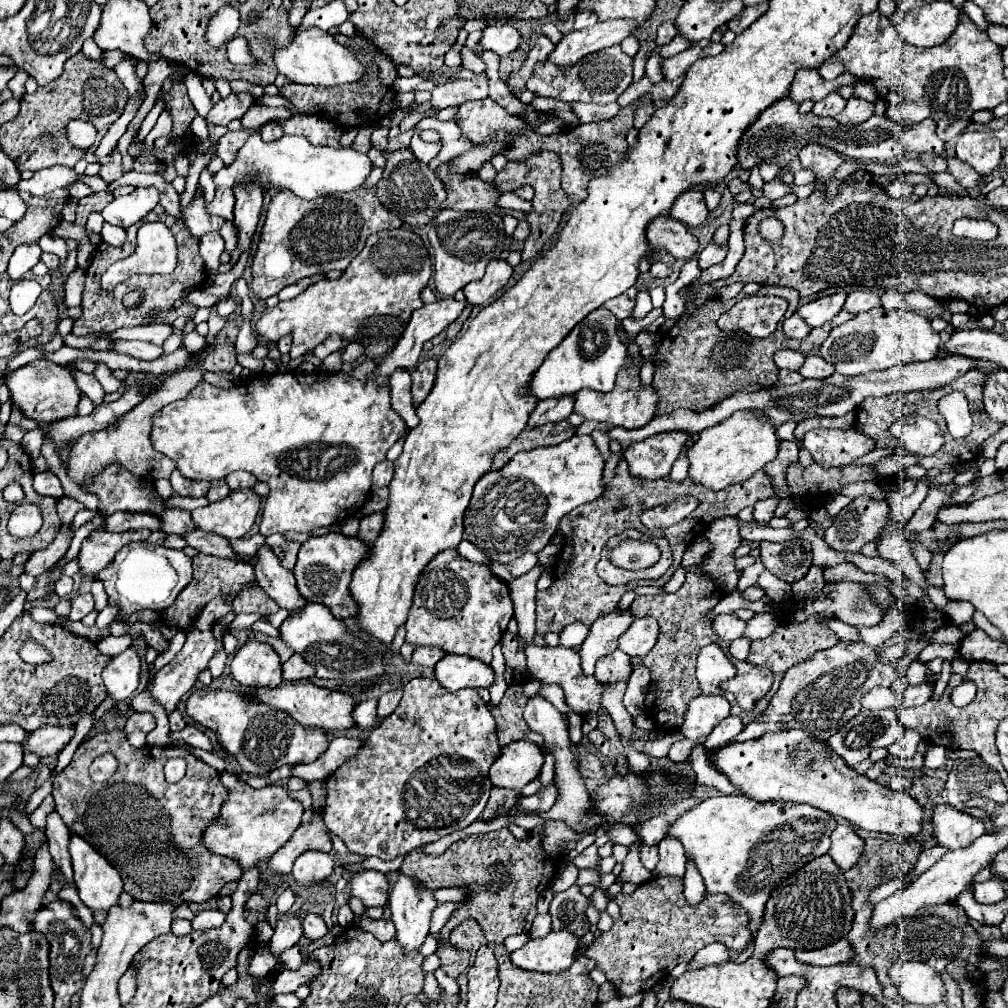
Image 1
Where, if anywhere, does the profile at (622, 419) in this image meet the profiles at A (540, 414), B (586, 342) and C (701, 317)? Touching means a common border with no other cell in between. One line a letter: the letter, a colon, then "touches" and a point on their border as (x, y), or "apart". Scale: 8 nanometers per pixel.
A: touches (574, 403)
B: touches (614, 382)
C: touches (659, 397)

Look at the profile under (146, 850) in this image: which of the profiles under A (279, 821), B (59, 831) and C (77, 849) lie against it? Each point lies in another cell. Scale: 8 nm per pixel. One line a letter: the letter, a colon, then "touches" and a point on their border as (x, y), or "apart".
A: touches (212, 822)
B: touches (63, 821)
C: touches (102, 855)

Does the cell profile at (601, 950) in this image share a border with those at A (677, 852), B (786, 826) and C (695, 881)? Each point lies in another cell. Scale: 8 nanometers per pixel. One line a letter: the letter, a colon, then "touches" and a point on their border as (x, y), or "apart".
A: touches (668, 876)
B: touches (735, 902)
C: touches (687, 899)

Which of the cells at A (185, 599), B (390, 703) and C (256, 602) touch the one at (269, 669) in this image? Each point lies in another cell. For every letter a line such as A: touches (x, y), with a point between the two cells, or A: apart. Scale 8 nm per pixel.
A: apart
B: apart
C: apart

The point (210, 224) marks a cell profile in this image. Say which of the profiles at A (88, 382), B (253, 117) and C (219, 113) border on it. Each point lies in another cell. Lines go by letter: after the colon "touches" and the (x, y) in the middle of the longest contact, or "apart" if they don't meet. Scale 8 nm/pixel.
A: apart
B: apart
C: apart

